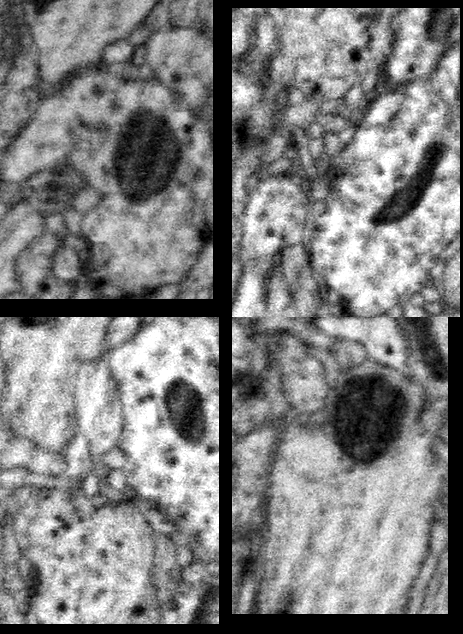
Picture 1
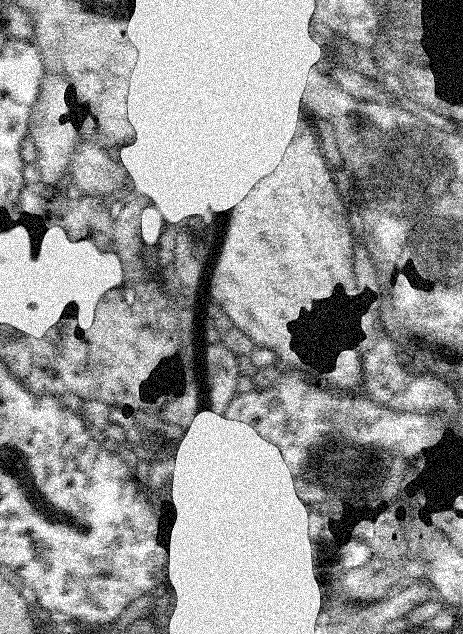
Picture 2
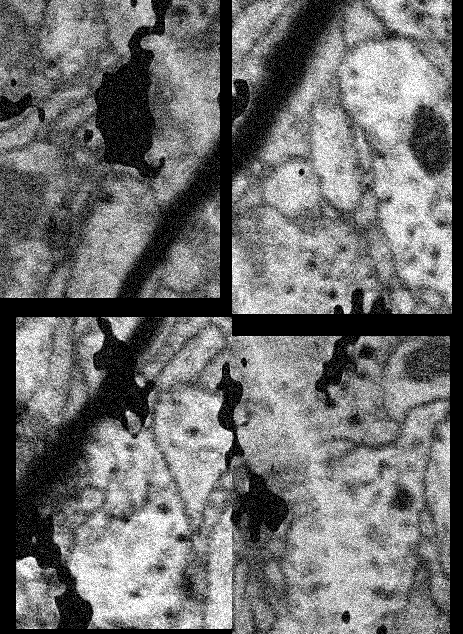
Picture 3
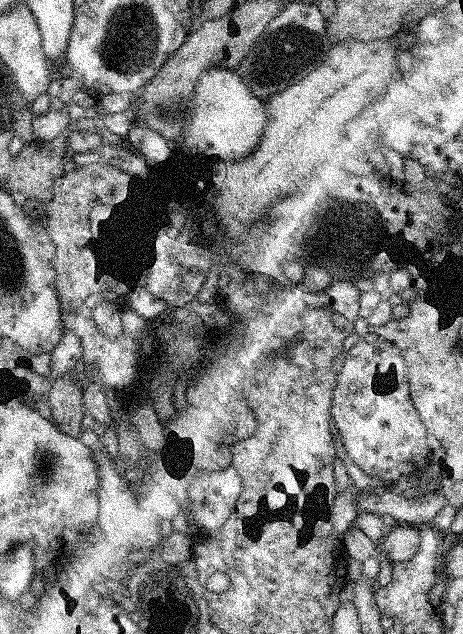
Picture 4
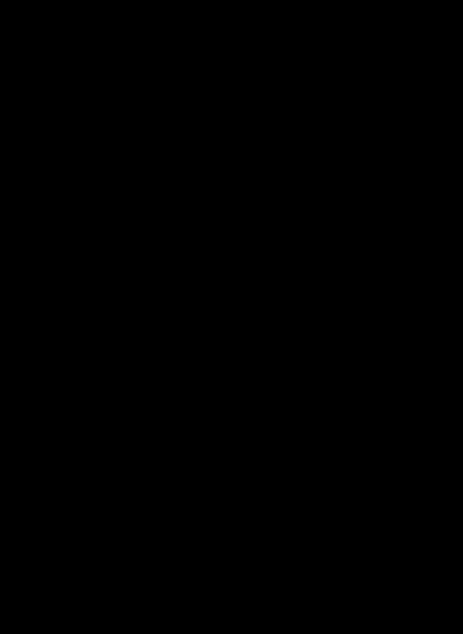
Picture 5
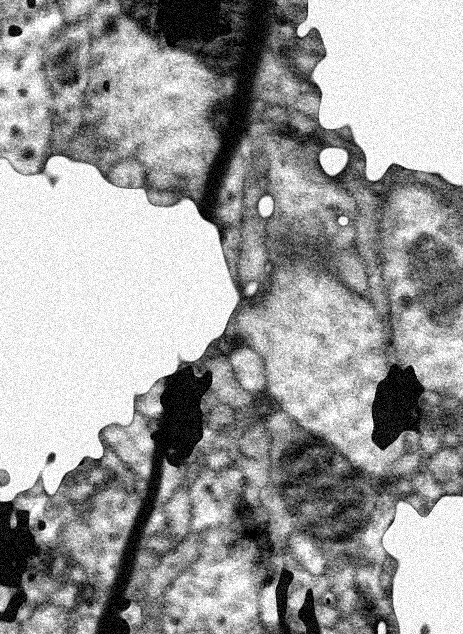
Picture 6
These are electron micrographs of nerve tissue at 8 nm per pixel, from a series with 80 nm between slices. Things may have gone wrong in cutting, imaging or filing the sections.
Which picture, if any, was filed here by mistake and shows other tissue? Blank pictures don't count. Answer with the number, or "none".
4

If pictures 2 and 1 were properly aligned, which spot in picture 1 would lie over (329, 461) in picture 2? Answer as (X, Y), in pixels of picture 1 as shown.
(77, 170)

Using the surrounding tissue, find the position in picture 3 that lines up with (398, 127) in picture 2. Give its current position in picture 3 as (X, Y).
(11, 165)

